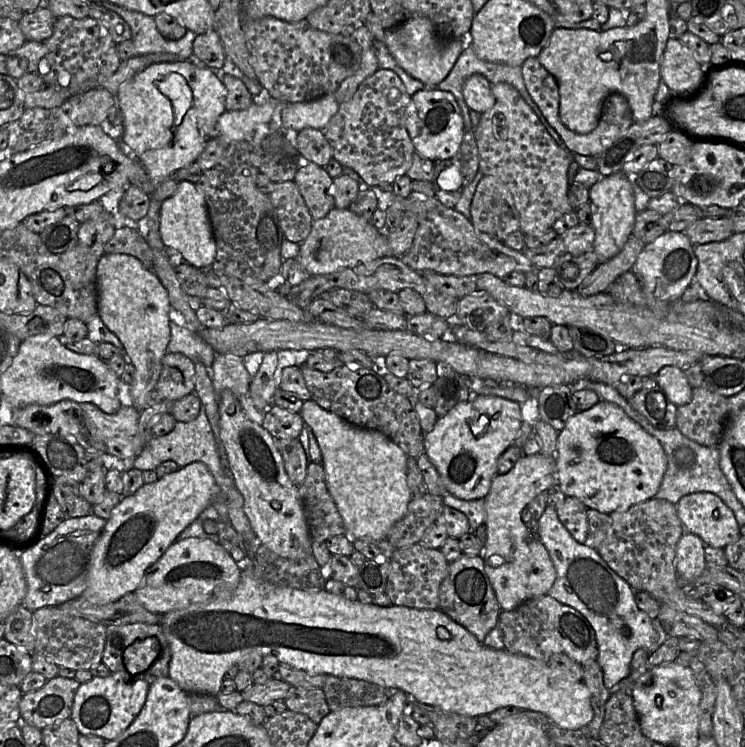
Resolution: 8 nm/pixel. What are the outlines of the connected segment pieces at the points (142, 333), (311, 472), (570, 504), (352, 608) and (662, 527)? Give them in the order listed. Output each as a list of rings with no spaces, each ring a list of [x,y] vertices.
[[[128,254],[101,256],[97,265],[96,284],[98,314],[108,329],[119,338],[124,347],[124,354],[135,368],[134,380],[130,384],[131,397],[133,407],[141,411],[147,408],[148,393],[156,387],[162,369],[162,360],[170,341],[170,303],[167,291],[153,271],[146,269],[139,259]]]
[[[312,461],[307,467],[306,478],[299,486],[299,495],[311,542],[325,542],[330,537],[347,534],[344,521],[328,490],[323,465]]]
[[[566,496],[563,504],[556,508],[559,520],[580,544],[585,544],[588,539],[587,509],[582,501],[571,496]]]
[[[232,486],[228,492],[228,514],[234,529],[243,537],[246,543],[246,556],[240,563],[241,577],[238,586],[228,599],[214,599],[207,603],[193,604],[187,608],[173,610],[165,613],[161,617],[160,626],[162,627],[165,638],[168,641],[171,651],[171,661],[169,663],[169,677],[172,678],[184,691],[189,693],[217,695],[221,690],[225,673],[229,668],[239,662],[239,660],[249,655],[267,655],[275,656],[280,663],[286,663],[297,669],[307,671],[312,674],[334,675],[339,677],[349,677],[359,680],[365,680],[383,687],[392,687],[403,690],[417,704],[428,704],[441,707],[448,712],[478,717],[480,715],[489,715],[494,710],[501,707],[518,707],[522,710],[531,710],[543,713],[550,721],[555,722],[565,729],[585,728],[593,719],[594,711],[591,705],[591,693],[583,680],[575,679],[569,671],[552,668],[548,663],[533,659],[527,656],[512,654],[505,649],[496,650],[484,645],[477,638],[455,622],[439,608],[437,609],[418,609],[413,607],[390,605],[381,607],[375,604],[363,604],[358,599],[349,600],[342,596],[330,593],[325,589],[321,591],[307,591],[283,586],[276,586],[263,581],[255,575],[255,555],[261,544],[255,534],[251,523],[244,512],[244,499],[242,494]]]
[[[653,497],[626,511],[613,512],[610,518],[611,526],[597,552],[635,592],[646,592],[661,604],[696,616],[712,626],[726,627],[729,624],[725,615],[715,613],[701,600],[689,598],[680,582],[675,570],[676,547],[686,530],[674,504]]]

